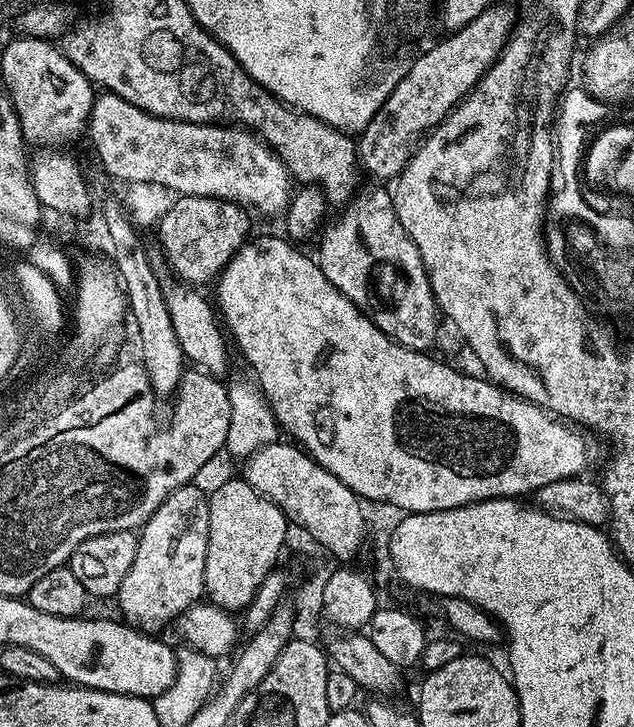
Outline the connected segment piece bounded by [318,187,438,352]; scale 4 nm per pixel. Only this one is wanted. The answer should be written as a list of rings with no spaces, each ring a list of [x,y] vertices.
[[[386,187],[376,188],[365,196],[356,196],[352,205],[333,222],[332,228],[325,227],[320,240],[320,256],[318,263],[322,274],[335,288],[343,294],[358,311],[371,318],[374,326],[378,326],[393,344],[404,348],[413,348],[416,352],[428,352],[435,345],[438,327],[438,309],[428,275],[424,269],[422,258],[418,254],[418,246],[406,234],[402,222],[398,222],[398,214],[392,205],[391,191]]]

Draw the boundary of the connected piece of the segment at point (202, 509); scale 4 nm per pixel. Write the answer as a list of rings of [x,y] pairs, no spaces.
[[[195,483],[184,484],[182,487],[175,488],[173,492],[168,493],[168,497],[160,503],[158,510],[154,510],[154,514],[145,522],[143,528],[139,529],[136,553],[134,554],[134,566],[130,566],[130,574],[126,574],[126,578],[122,578],[122,586],[116,591],[114,600],[115,603],[120,603],[121,614],[119,613],[119,615],[123,617],[128,624],[139,629],[141,632],[149,634],[159,633],[159,628],[166,627],[171,620],[172,623],[179,621],[180,615],[205,595],[204,571],[206,570],[206,546],[208,545],[208,535],[210,534],[209,493],[207,491],[203,492],[202,489],[196,487],[197,485]]]

